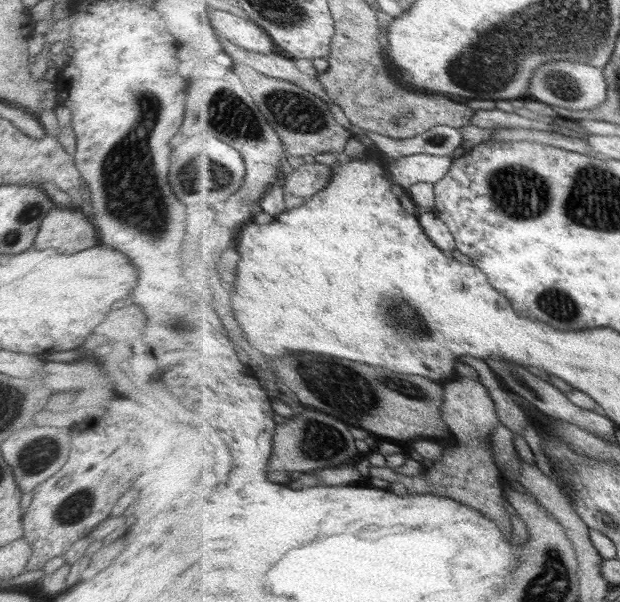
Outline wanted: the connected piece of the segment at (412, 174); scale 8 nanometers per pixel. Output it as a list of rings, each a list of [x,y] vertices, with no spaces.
[[[410,155],[391,162],[389,178],[409,191],[417,183],[439,183],[451,171],[453,163],[453,156]]]

